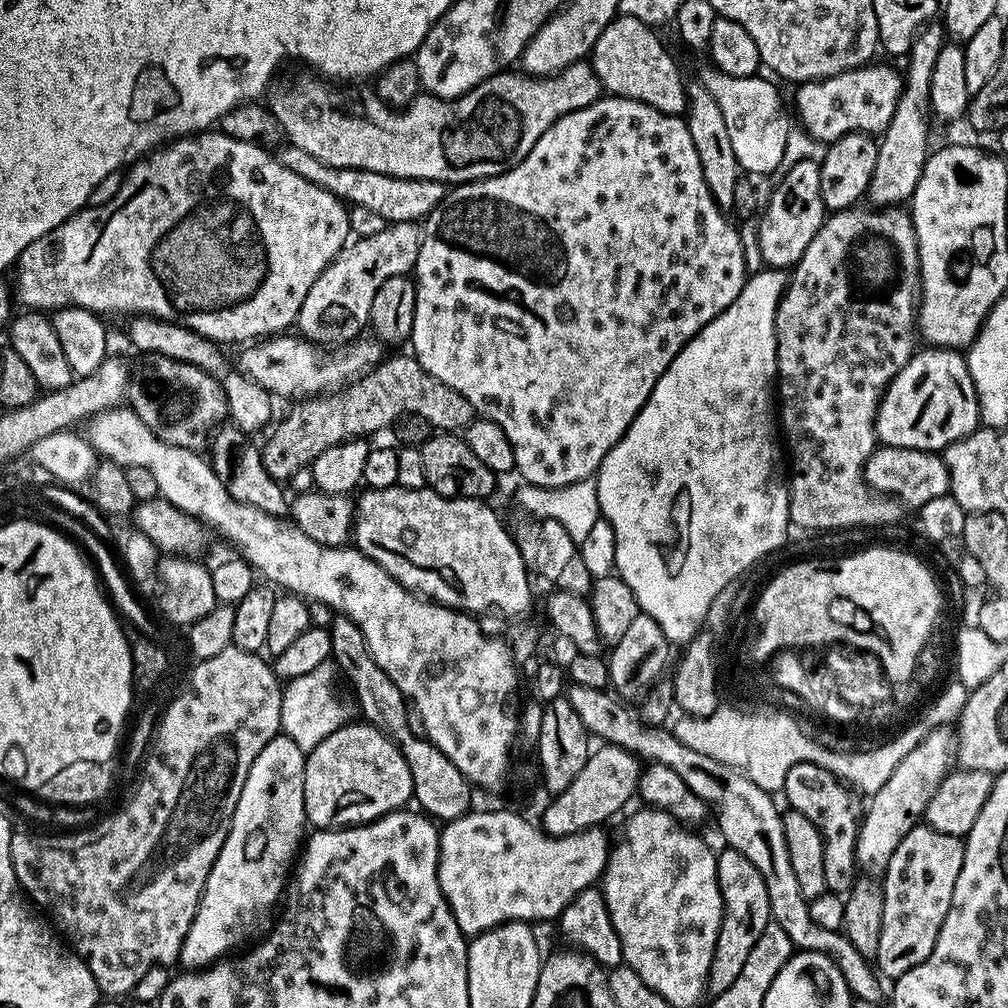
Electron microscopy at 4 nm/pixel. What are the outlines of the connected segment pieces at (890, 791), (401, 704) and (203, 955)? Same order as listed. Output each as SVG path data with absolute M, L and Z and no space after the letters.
M951 727L933 729L915 746L910 754L894 769L886 784L870 796L872 805L865 807L860 822L860 833L856 839L856 862L870 874L882 874L888 869L890 854L910 834L910 830L921 823L934 790L944 781L954 764L954 732Z
M339 614L333 615L330 625L330 646L331 659L339 671L340 668L344 671L344 676L348 679L353 694L356 695L356 704L364 715L361 717L394 740L402 758L406 758L406 766L410 766L412 775L412 794L415 803L420 803L419 807L436 822L457 820L459 816L466 815L473 807L473 785L460 773L458 766L454 766L454 762L450 762L450 758L446 758L446 754L442 754L442 750L438 750L438 746L434 746L431 740L412 733L412 728L408 725L408 712L410 716L408 701L405 700L402 690L398 690L398 686L390 682L386 670L382 670L382 666L374 662L374 654L370 654L370 646L366 646L362 630L358 630L358 626L351 618Z
M283 734L266 742L258 758L254 758L242 794L238 794L238 806L226 842L222 842L222 850L218 858L214 858L196 917L180 947L179 963L184 964L185 969L200 970L211 966L233 950L247 945L255 932L263 933L269 927L267 916L276 899L285 895L290 869L306 836L305 759L305 752Z

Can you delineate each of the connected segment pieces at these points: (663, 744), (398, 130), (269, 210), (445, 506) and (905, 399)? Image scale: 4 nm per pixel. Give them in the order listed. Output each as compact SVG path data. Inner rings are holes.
M572 684L566 692L570 706L574 706L578 718L582 718L582 726L593 737L596 736L604 744L613 744L634 753L641 761L655 762L662 766L670 766L698 798L702 798L709 809L717 812L716 820L720 823L720 832L724 835L724 844L733 848L754 864L762 879L766 882L767 897L770 902L771 923L782 926L790 938L793 949L801 952L821 952L832 957L832 961L842 970L842 978L846 978L848 991L853 997L879 1005L881 977L865 956L854 950L854 942L850 942L843 931L822 930L822 926L814 923L808 913L809 900L802 894L801 888L790 866L790 854L786 851L786 834L782 830L784 821L781 809L776 809L773 793L756 786L742 771L718 762L709 755L692 750L680 742L672 730L664 726L649 726L621 702L611 691L590 690L588 686Z
M588 62L566 66L561 72L557 72L555 76L529 76L520 70L517 70L517 72L512 71L516 70L498 72L494 76L486 78L478 86L474 86L466 95L457 96L454 100L443 100L441 96L421 94L415 96L415 98L408 103L407 108L399 110L393 110L389 108L388 105L383 104L383 102L377 98L375 91L373 91L371 87L333 86L331 83L317 78L311 71L308 71L309 73L296 72L289 80L277 79L274 86L267 89L266 107L268 111L272 113L272 117L276 120L277 126L283 130L284 140L289 144L299 146L302 150L306 150L306 154L311 154L313 158L318 158L318 162L326 162L335 168L374 170L378 174L390 174L398 178L426 178L434 182L442 182L446 186L470 184L474 180L485 180L491 176L501 176L504 172L509 172L514 166L518 166L523 162L526 158L526 154L530 154L530 150L534 150L534 142L538 142L538 138L542 138L542 134L546 134L546 130L550 130L550 126L554 126L554 122L558 122L558 118L562 118L574 110L582 110L586 106L590 106L594 103L595 100L601 99L602 96L598 74L592 69L591 63Z
M205 130L179 137L147 153L124 172L122 186L118 194L110 198L110 202L102 206L85 206L42 238L30 242L30 246L22 250L14 265L14 296L19 303L21 300L23 307L28 310L85 308L97 314L113 312L116 316L124 316L123 318L132 318L137 314L155 316L157 320L166 320L170 324L189 328L221 346L232 344L235 340L252 342L257 338L283 333L291 329L288 328L291 324L293 327L297 323L302 302L306 302L306 294L310 294L310 286L314 286L318 274L322 274L322 270L326 270L330 261L349 243L348 213L349 209L344 201L330 194L330 190L314 186L314 182L306 182L306 178L294 174L294 170L286 170L286 166L282 166L279 158L269 149L260 148L250 142L238 142L238 138L230 138L219 130Z
M399 486L368 488L359 496L355 501L354 547L366 558L378 562L378 566L382 566L382 570L386 570L386 574L394 577L403 588L409 588L435 604L469 614L501 608L508 616L520 616L531 606L528 565L520 557L515 535L500 525L491 503L463 500L460 496L440 496L427 486L419 490Z
M924 346L893 378L876 414L876 438L890 448L943 453L955 440L981 427L980 403L963 351Z

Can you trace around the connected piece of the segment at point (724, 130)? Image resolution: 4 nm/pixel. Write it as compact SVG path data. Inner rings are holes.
M689 83L686 91L688 129L690 138L694 138L694 150L698 150L698 162L702 162L706 186L710 186L710 194L719 208L732 210L734 194L738 190L738 182L742 179L742 169L738 157L734 155L734 146L730 143L730 133L726 122L722 119L722 110L718 110L718 102L714 102L714 94L710 94L710 90L706 90L703 84Z

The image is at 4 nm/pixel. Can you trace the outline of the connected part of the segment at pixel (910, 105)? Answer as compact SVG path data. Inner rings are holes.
M933 22L917 34L912 43L912 49L908 51L906 63L908 73L902 76L900 101L894 112L894 118L888 123L888 128L879 137L878 162L874 166L874 174L870 178L870 186L866 193L867 199L878 208L894 208L909 203L918 186L918 178L922 178L922 170L926 166L930 155L928 148L928 116L930 117L930 74L934 74L934 62L938 62L938 54L946 43L946 33L939 23Z

